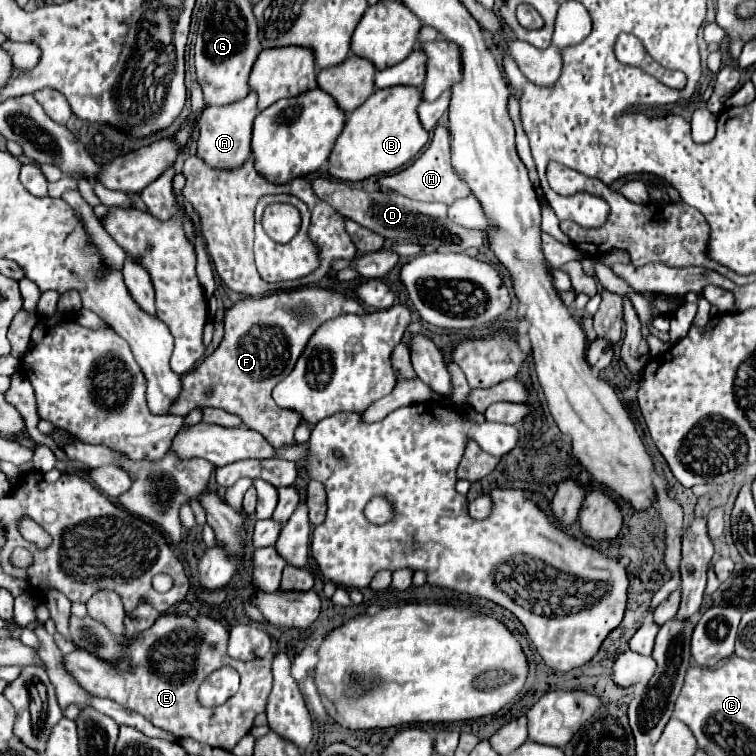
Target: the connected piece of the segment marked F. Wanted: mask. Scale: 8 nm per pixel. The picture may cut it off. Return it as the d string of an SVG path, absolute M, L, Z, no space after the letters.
M318 287L238 301L232 309L226 309L226 331L220 347L184 375L184 397L176 401L172 413L184 417L194 407L214 405L238 415L248 429L262 433L276 449L296 445L294 429L302 417L296 411L280 409L272 399L272 389L294 369L318 327L342 313L366 311L350 293L332 293Z

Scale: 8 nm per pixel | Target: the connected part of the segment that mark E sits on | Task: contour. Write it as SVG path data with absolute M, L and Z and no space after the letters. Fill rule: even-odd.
M160 615L156 623L126 641L124 659L120 663L108 663L98 655L78 649L64 657L66 669L98 697L108 697L130 711L140 713L154 727L172 733L178 739L192 737L194 741L210 747L234 749L236 743L252 729L252 721L258 713L266 711L268 693L272 691L272 661L254 659L238 661L228 657L226 643L228 631L222 623L204 615L204 637L200 617L188 615ZM220 667L232 667L240 673L240 689L224 705L204 707L198 701L198 689L202 681Z

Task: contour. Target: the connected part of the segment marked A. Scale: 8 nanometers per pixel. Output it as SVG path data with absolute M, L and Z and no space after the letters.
M250 91L244 99L220 105L220 107L206 107L202 119L198 121L198 157L208 161L212 167L236 167L242 165L244 159L252 151L252 123L258 115L258 95Z

